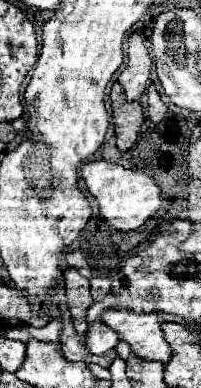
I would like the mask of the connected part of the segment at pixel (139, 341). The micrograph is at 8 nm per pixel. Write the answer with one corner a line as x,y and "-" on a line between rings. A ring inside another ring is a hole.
105,310
97,322
103,322
119,334
119,340
131,346
131,352
143,360
167,364
171,358
169,344
161,332
157,314
135,314
129,310

